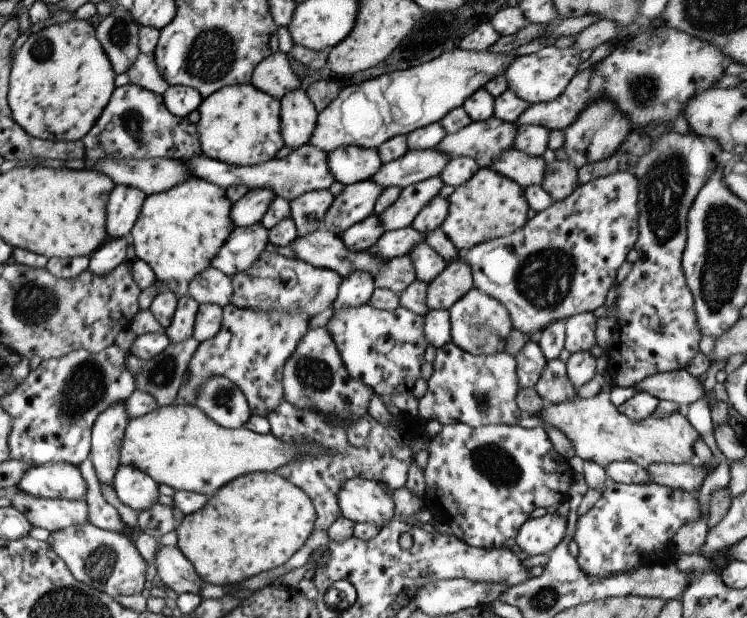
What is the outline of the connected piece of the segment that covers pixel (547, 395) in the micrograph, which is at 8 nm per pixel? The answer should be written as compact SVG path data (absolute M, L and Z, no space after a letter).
M558 357L545 362L545 368L539 374L533 390L537 392L537 396L543 402L548 404L573 400L573 396L576 396L577 392L565 376L565 363L561 362Z

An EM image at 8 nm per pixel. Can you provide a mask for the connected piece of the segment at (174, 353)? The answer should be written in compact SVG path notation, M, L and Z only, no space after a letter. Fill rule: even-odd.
M193 337L183 342L170 342L159 354L142 363L141 370L134 376L135 389L149 393L155 398L159 407L173 402L181 386L181 378L186 372L187 363L197 345L198 342Z

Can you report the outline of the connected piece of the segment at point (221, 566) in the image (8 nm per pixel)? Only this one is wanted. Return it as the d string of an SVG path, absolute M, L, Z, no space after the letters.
M273 471L247 473L220 486L203 508L183 516L176 532L176 547L191 563L200 579L217 586L237 585L259 572L287 562L314 530L316 512L309 497Z

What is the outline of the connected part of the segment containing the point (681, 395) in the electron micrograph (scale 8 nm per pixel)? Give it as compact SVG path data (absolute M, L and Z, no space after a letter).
M685 369L651 374L632 387L636 388L638 393L651 394L657 400L669 400L682 406L691 404L699 398L705 398L702 384Z

